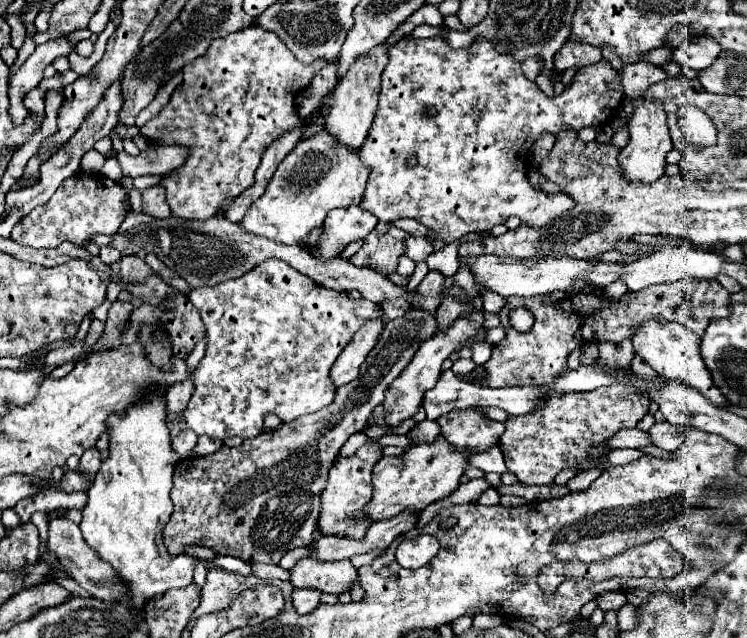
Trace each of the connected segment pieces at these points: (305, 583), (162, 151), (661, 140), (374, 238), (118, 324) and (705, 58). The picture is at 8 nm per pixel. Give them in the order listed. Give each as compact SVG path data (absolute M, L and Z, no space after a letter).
M303 557L295 563L291 573L291 585L297 589L319 589L321 593L343 593L357 579L357 569L351 561L313 561Z
M153 145L153 149L145 149L137 157L131 157L125 151L115 155L123 175L131 179L135 179L137 175L165 175L167 171L177 169L185 157L187 153L181 145Z
M639 99L633 101L633 115L629 119L629 143L619 153L619 163L631 181L651 183L663 175L665 169L665 155L671 151L671 135L667 129L667 113L663 103Z
M371 231L365 239L365 245L349 259L355 267L367 267L389 275L397 271L397 259L403 255L403 243L393 239L389 233L379 235Z
M117 299L111 309L109 309L109 317L105 321L105 335L99 343L99 347L119 347L121 339L119 339L119 329L127 323L129 315L133 311L133 305L129 301L121 301Z
M697 35L691 41L677 47L673 57L679 65L687 65L703 71L715 61L719 53L721 53L721 47L719 43L715 43L715 39L711 39L711 35Z

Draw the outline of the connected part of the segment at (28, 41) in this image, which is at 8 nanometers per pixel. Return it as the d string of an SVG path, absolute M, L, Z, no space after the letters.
M32 23L31 25L27 25L26 30L26 39L24 41L23 46L18 50L18 57L15 63L10 67L9 78L11 78L11 76L13 76L18 71L20 66L34 52L36 48L36 44L32 39L32 35L37 31L37 29L35 29L34 23Z

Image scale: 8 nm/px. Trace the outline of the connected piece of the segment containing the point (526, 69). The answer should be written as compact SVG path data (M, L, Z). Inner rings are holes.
M539 56L531 57L522 63L524 75L531 81L535 81L539 74L539 68L542 65L542 58Z

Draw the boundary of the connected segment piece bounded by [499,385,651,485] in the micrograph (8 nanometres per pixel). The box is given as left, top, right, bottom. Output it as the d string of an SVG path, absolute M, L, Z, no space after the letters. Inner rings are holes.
M623 385L601 387L599 391L585 391L583 395L551 395L539 411L507 417L505 433L499 439L507 469L525 485L551 485L563 469L589 471L593 467L603 467L609 453L609 439L619 429L637 427L639 419L649 411L649 403L647 397ZM595 445L605 445L605 453L593 461L589 451Z

